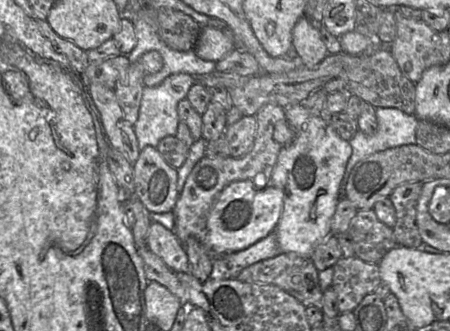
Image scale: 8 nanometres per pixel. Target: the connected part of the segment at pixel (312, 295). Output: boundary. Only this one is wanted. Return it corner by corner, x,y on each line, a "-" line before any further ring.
280,253
279,255
259,261
244,268
237,276
237,280
247,283
270,284
279,287
304,307
323,308
323,291
318,280
319,271
310,258
293,253

